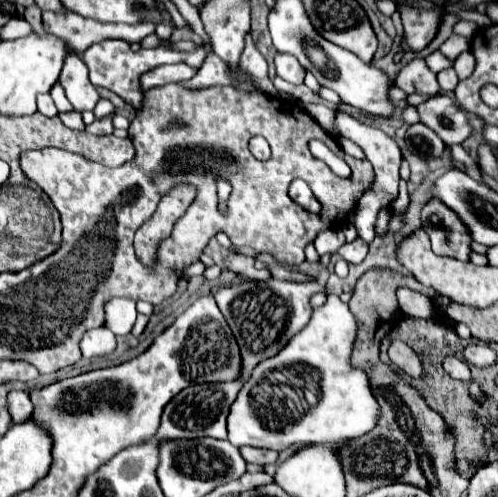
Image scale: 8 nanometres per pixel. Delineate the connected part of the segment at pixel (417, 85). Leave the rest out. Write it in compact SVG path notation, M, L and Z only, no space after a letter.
M415 58L401 68L395 78L395 84L397 84L397 88L405 90L407 94L413 94L413 92L437 94L441 90L437 84L437 76L427 68L425 60L421 60L421 58Z

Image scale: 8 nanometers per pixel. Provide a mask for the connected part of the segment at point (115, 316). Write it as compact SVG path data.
M111 298L105 304L105 326L115 334L115 336L125 336L131 332L135 324L137 308L133 300L127 298Z

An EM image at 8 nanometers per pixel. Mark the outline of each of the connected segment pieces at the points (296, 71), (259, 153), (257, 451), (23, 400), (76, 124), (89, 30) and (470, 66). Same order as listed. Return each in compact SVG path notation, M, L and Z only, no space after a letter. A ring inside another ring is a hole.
M277 52L277 56L275 56L275 68L277 68L277 76L281 76L287 82L301 84L303 78L305 78L305 68L301 68L301 64L299 64L299 60L295 56Z
M253 138L249 142L249 148L251 148L251 154L257 158L257 160L267 160L271 156L271 150L269 150L269 144L265 138Z
M241 448L241 456L247 460L247 462L253 462L253 464L277 464L277 458L279 454L273 452L273 450L263 450L263 448Z
M9 392L9 398L7 398L7 408L9 408L9 414L13 418L13 422L25 422L31 412L33 412L33 404L29 400L29 394L27 392Z
M67 112L67 114L59 114L59 118L63 120L63 124L71 130L85 130L85 124L81 120L79 112Z
M43 10L43 24L47 32L53 32L55 36L61 36L77 54L81 54L87 46L93 42L105 40L105 24L77 16L73 12L49 12Z
M468 50L466 51L466 54L460 54L454 60L453 65L458 78L461 78L461 80L465 80L465 78L469 78L469 74L472 74L476 65L476 61L472 52Z

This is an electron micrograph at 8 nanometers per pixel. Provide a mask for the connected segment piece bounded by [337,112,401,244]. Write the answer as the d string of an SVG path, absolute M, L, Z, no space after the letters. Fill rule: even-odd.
M337 112L337 128L339 128L339 134L341 134L343 138L349 138L349 140L353 140L357 146L361 146L361 150L365 152L367 160L373 164L373 170L375 170L375 182L365 190L365 196L359 200L355 217L355 228L358 236L369 244L376 236L374 227L378 212L381 209L389 208L389 206L395 202L395 198L397 198L401 150L399 150L399 146L395 144L395 140L389 138L385 132L381 132L381 130L377 130L377 128L373 128L373 126L361 124L359 120L355 120L353 116L349 116L349 114L345 114L345 112Z

